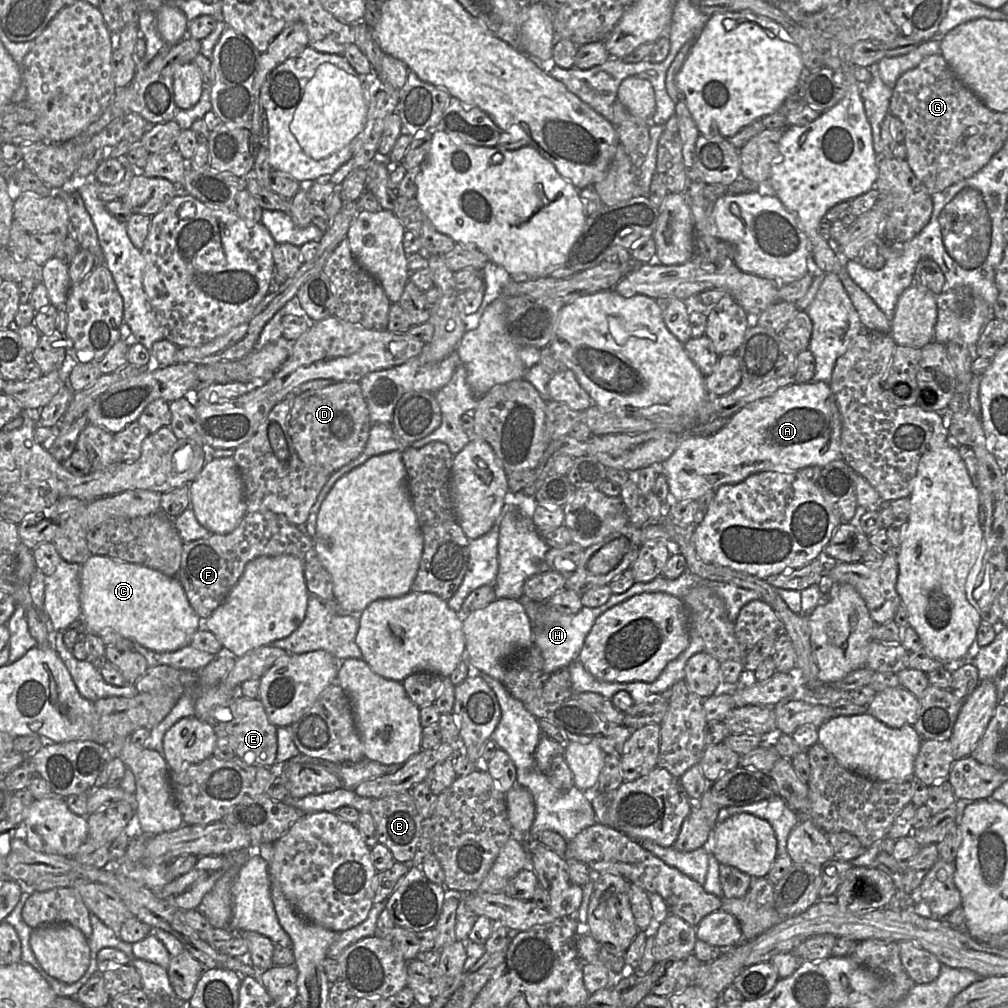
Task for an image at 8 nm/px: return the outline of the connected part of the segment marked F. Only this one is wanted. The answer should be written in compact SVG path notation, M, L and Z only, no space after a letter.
M272 511L246 513L231 533L211 534L184 543L177 579L191 607L201 619L207 619L236 585L248 562L259 556L285 554L304 561L306 553L313 547L313 537L300 532L285 515Z

